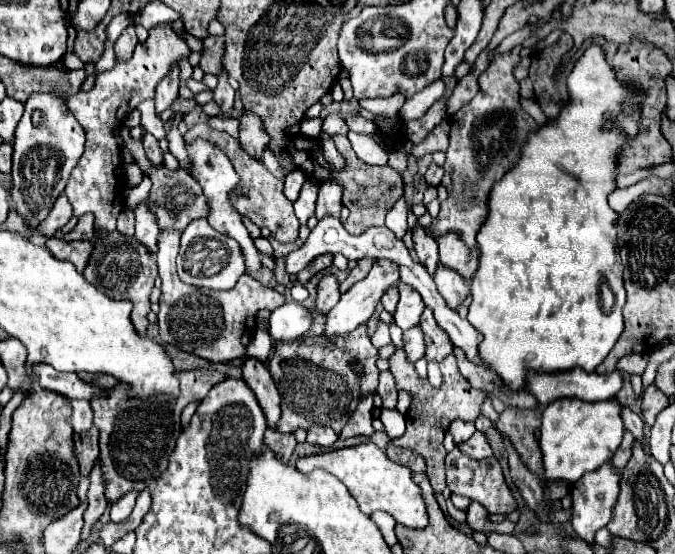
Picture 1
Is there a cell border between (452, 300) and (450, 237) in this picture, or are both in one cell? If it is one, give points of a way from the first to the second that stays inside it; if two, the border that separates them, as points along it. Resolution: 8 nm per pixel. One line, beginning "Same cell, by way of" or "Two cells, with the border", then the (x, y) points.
Two cells, with the border (440, 263), (444, 264), (445, 266), (452, 267), (453, 270), (456, 270), (457, 272), (459, 272), (459, 274), (462, 274), (463, 278), (469, 282)

